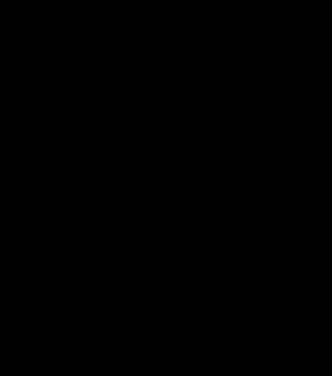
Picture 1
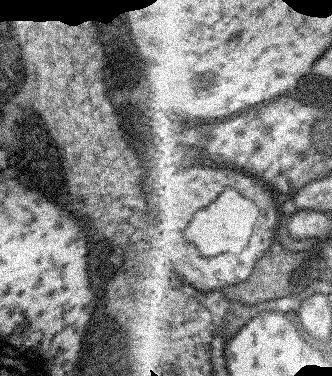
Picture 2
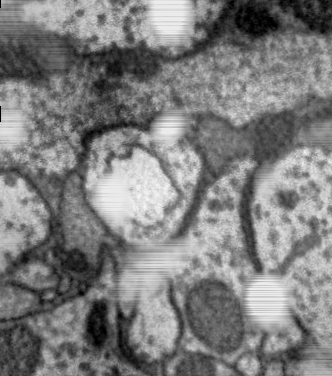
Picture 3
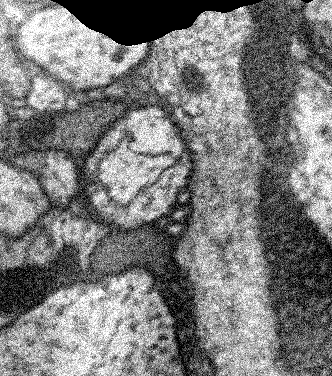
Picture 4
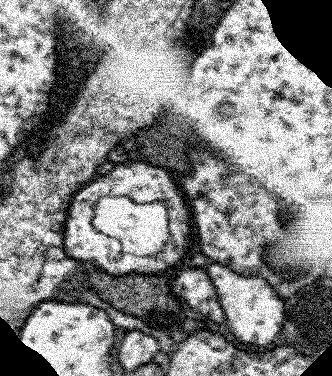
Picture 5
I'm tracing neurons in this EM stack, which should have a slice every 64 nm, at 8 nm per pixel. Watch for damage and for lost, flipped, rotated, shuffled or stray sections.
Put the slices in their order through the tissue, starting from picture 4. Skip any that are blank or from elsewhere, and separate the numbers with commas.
4, 5, 2, 3

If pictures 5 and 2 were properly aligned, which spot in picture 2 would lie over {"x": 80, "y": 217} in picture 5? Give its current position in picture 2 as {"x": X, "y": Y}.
{"x": 187, "y": 259}

